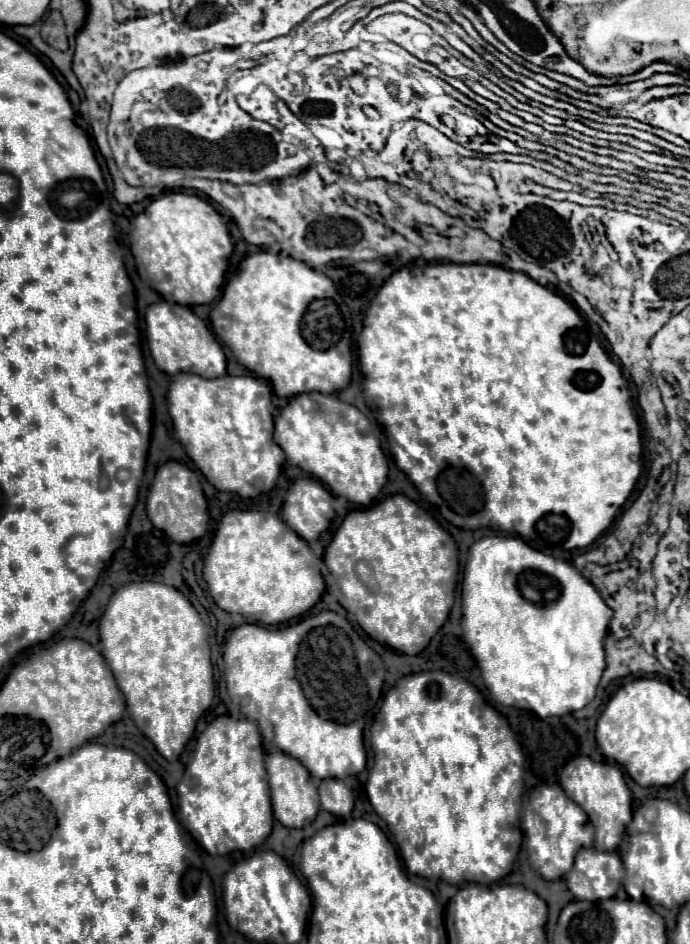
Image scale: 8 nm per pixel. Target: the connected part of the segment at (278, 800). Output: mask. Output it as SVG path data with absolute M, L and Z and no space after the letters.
M271 751L265 759L267 775L269 775L269 787L271 787L271 803L273 803L273 815L275 819L289 827L289 829L301 829L307 823L311 823L319 811L319 795L317 787L313 783L313 777L309 771L295 761L295 757L287 757L283 751Z

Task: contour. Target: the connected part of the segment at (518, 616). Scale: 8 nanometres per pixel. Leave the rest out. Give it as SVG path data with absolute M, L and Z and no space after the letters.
M483 537L479 541L475 541L469 547L469 559L467 559L467 567L465 567L465 579L463 579L463 615L461 615L461 627L463 627L463 639L465 643L469 643L469 649L473 653L473 657L477 659L477 665L481 669L481 677L487 685L487 689L491 691L491 697L495 703L503 705L503 707L517 707L517 709L527 709L537 713L541 719L545 717L563 717L569 715L573 711L583 709L587 703L593 701L597 685L601 681L603 669L605 669L605 649L603 649L603 639L607 635L607 627L609 621L613 617L613 611L605 605L605 601L601 599L601 595L597 593L597 589L585 581L581 577L581 573L565 561L557 561L551 555L545 555L540 551L531 549L523 539L519 537Z

